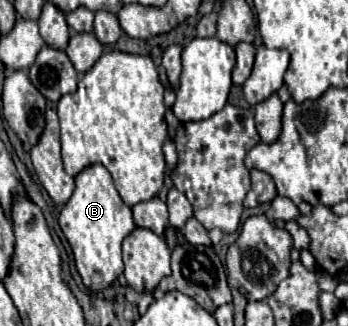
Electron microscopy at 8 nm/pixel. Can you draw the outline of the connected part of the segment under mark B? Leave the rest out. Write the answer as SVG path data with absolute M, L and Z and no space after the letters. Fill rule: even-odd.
M90 165L80 175L76 175L76 189L60 211L58 223L72 247L74 263L82 283L90 291L102 291L110 287L112 281L124 273L122 241L136 229L136 225L130 207L120 199L114 187L114 179L104 165Z

